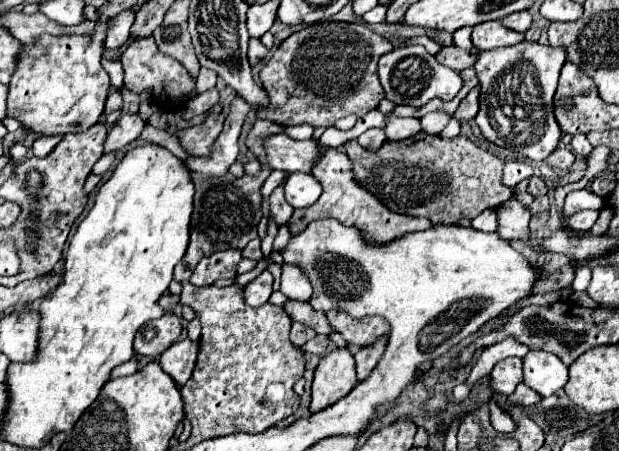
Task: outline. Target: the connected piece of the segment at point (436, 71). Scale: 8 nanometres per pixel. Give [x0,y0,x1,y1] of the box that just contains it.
[378,45,462,107]

